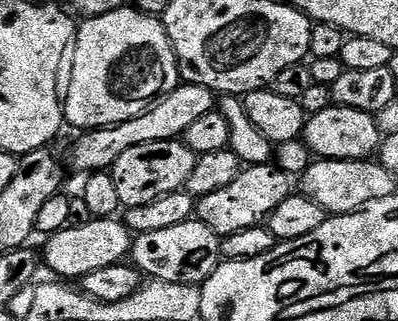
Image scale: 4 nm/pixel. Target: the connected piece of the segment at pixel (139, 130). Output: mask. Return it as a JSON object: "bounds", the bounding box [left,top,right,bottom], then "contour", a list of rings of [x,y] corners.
{"bounds":[71,83,217,174],"contour":[[[180,83],[168,96],[159,97],[147,111],[137,118],[129,118],[129,122],[114,124],[108,128],[96,128],[82,133],[83,136],[71,148],[71,164],[82,174],[106,172],[125,154],[125,150],[133,150],[133,146],[145,146],[145,142],[161,142],[162,140],[178,140],[185,130],[197,122],[197,118],[216,111],[217,96],[210,88],[200,84]]]}

